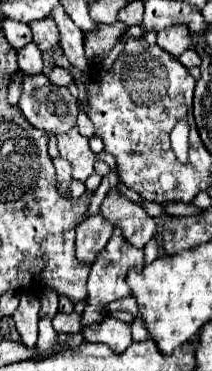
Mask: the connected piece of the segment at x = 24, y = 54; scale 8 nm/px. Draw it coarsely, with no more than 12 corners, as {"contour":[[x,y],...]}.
{"contour":[[36,43],[18,51],[22,73],[42,73],[42,53]]}

